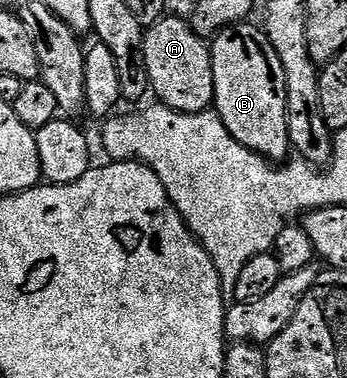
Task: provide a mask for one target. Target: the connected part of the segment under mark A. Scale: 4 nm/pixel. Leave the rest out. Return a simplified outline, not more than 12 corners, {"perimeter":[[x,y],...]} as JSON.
{"perimeter":[[186,17],[143,35],[150,93],[179,113],[215,101],[208,39]]}

